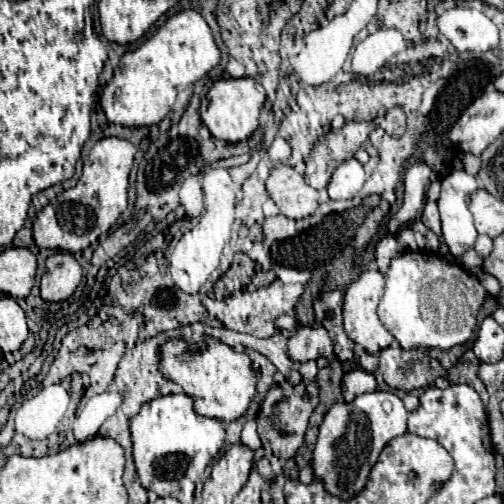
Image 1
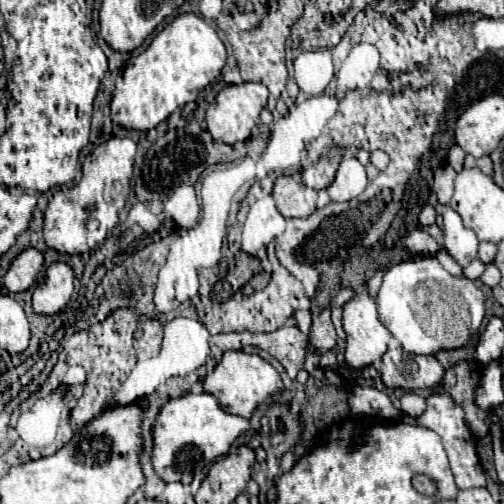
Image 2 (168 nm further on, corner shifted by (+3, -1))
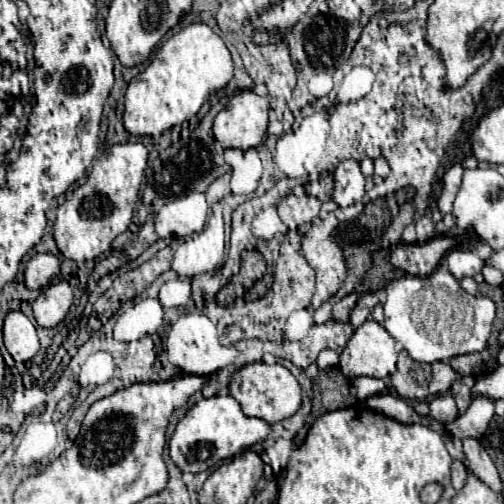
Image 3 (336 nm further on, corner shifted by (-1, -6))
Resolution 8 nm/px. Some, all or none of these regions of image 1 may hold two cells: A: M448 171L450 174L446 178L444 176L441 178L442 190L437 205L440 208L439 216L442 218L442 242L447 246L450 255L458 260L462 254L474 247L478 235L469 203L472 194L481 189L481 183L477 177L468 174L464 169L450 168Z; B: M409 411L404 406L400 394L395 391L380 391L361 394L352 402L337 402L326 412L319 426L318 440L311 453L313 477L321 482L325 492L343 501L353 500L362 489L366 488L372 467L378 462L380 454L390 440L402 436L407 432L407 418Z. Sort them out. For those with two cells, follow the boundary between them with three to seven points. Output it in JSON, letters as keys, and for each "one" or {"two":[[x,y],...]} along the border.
{"A":"one","B":"one"}

